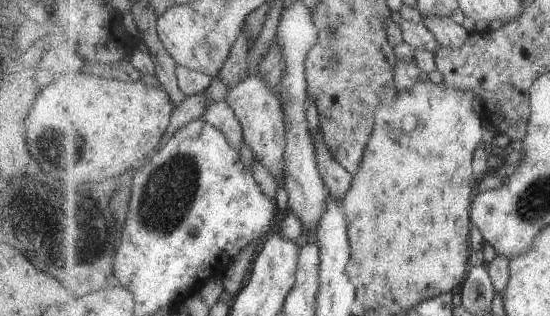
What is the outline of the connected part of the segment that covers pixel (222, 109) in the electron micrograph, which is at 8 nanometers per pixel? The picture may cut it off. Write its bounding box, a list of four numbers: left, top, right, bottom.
[201,99,244,150]

